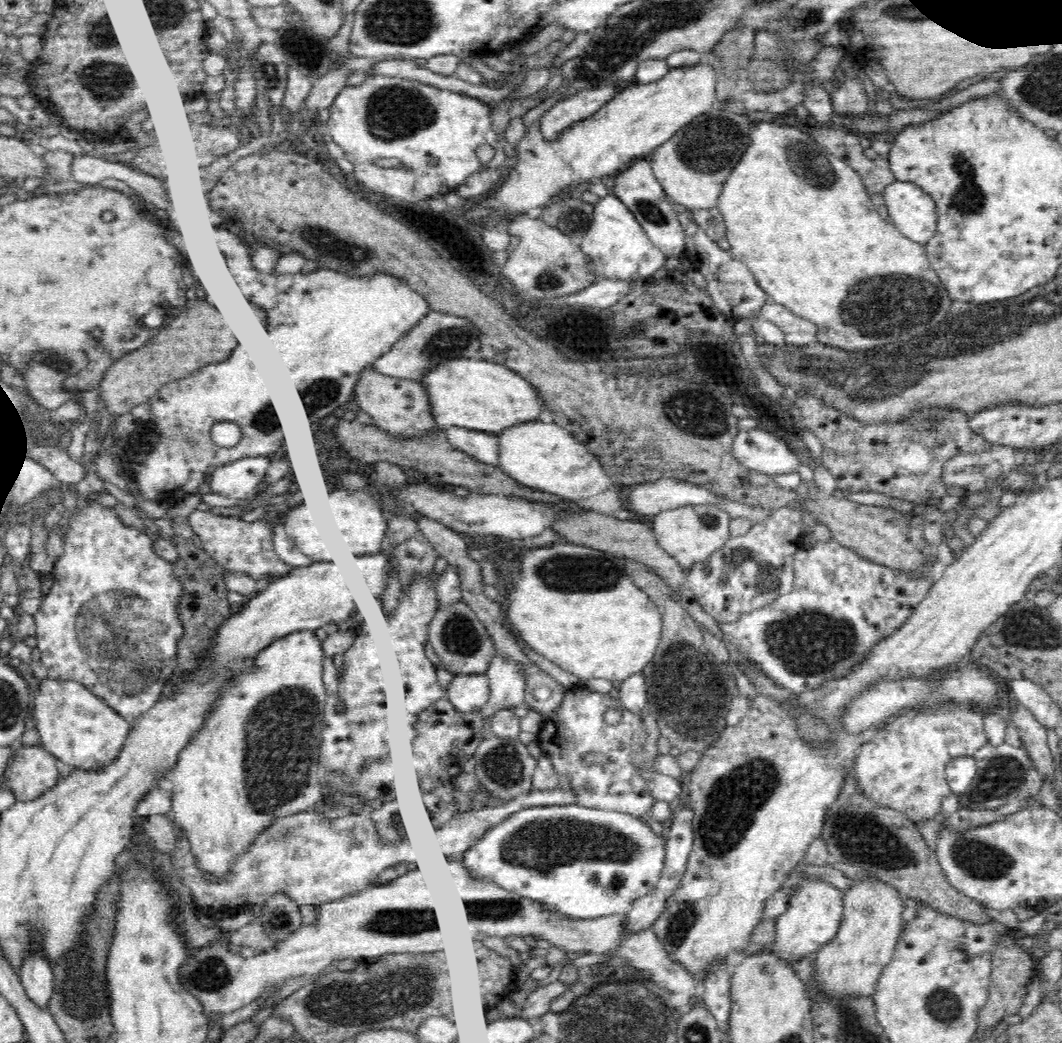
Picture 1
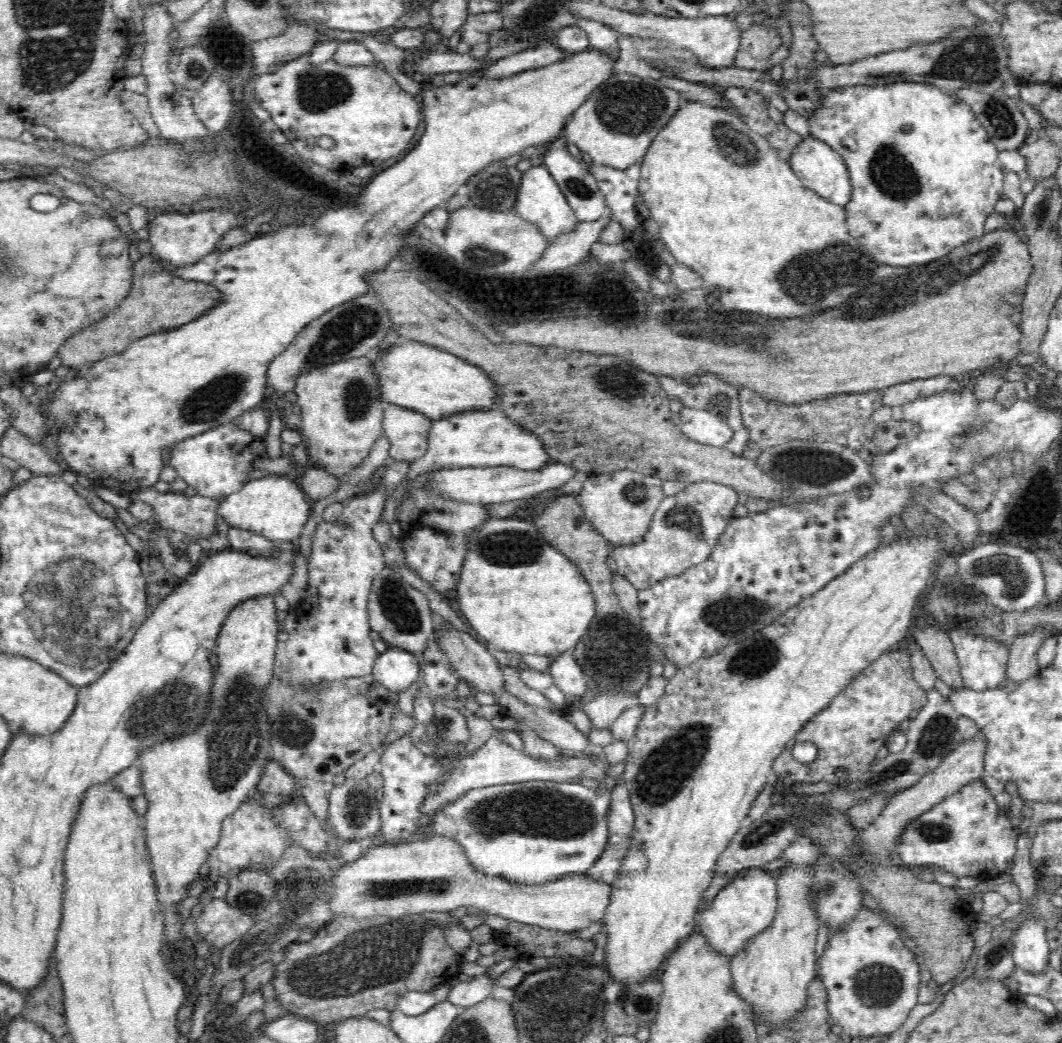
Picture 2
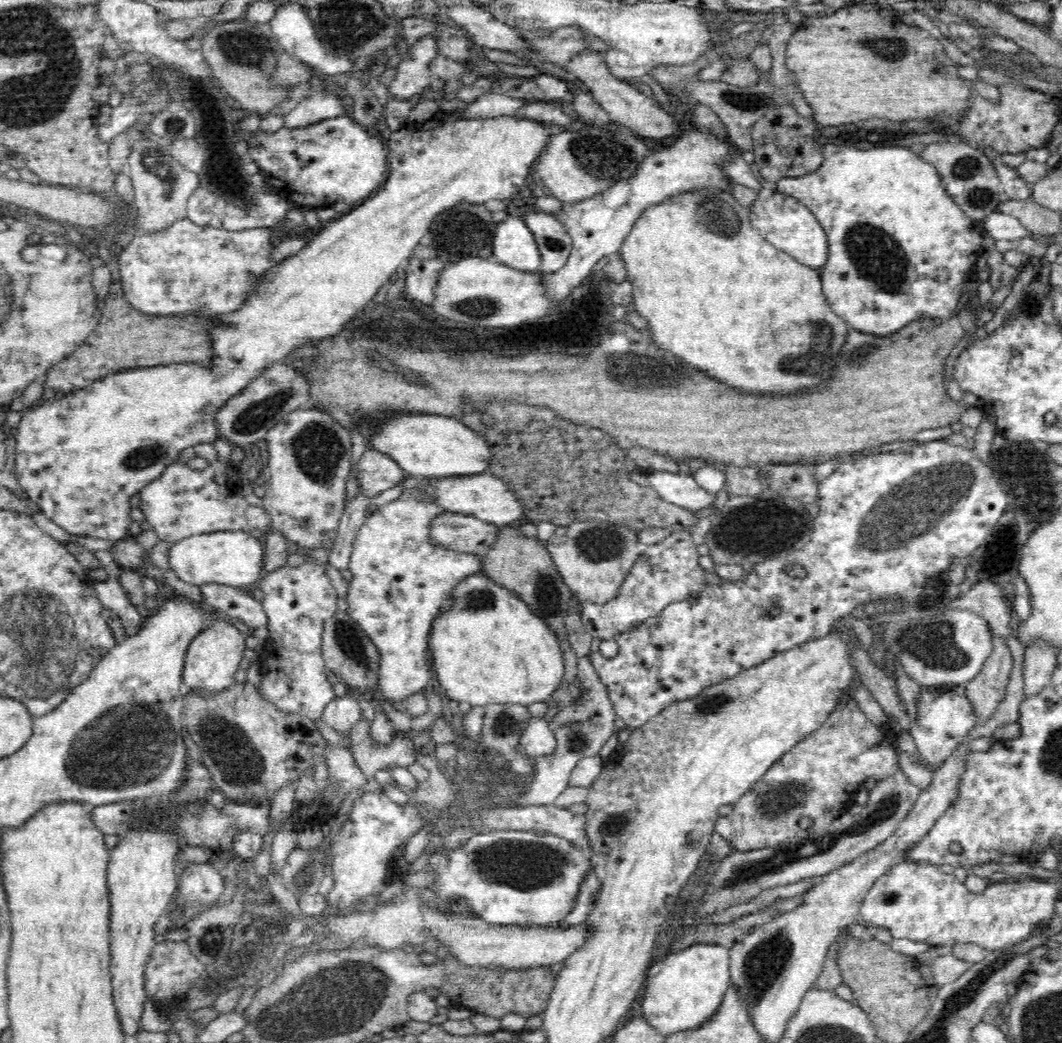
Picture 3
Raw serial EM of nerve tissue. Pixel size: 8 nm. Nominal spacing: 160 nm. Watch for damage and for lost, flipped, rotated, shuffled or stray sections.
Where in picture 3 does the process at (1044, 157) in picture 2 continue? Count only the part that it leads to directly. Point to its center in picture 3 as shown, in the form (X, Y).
(1038, 220)

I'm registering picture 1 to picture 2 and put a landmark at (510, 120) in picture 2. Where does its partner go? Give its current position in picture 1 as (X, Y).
(590, 147)

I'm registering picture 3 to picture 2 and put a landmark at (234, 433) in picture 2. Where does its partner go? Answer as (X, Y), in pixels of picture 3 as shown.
(198, 477)

